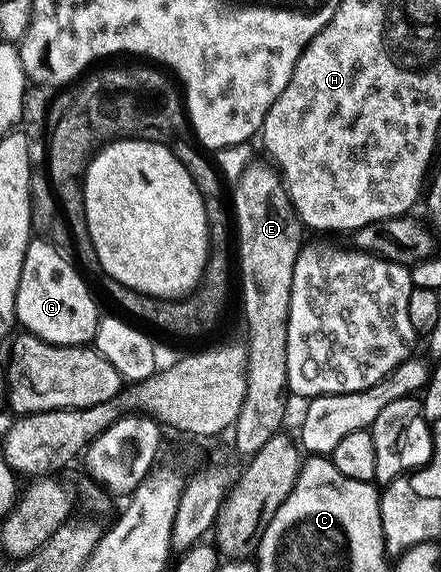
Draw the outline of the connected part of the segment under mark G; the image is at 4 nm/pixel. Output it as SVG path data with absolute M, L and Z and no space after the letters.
M33 239L28 242L28 250L24 256L22 275L16 292L16 319L33 337L40 337L52 345L83 345L87 346L95 338L96 328L100 325L102 310L96 306L92 293L86 282L80 278L81 270L71 265L59 248L49 242Z

